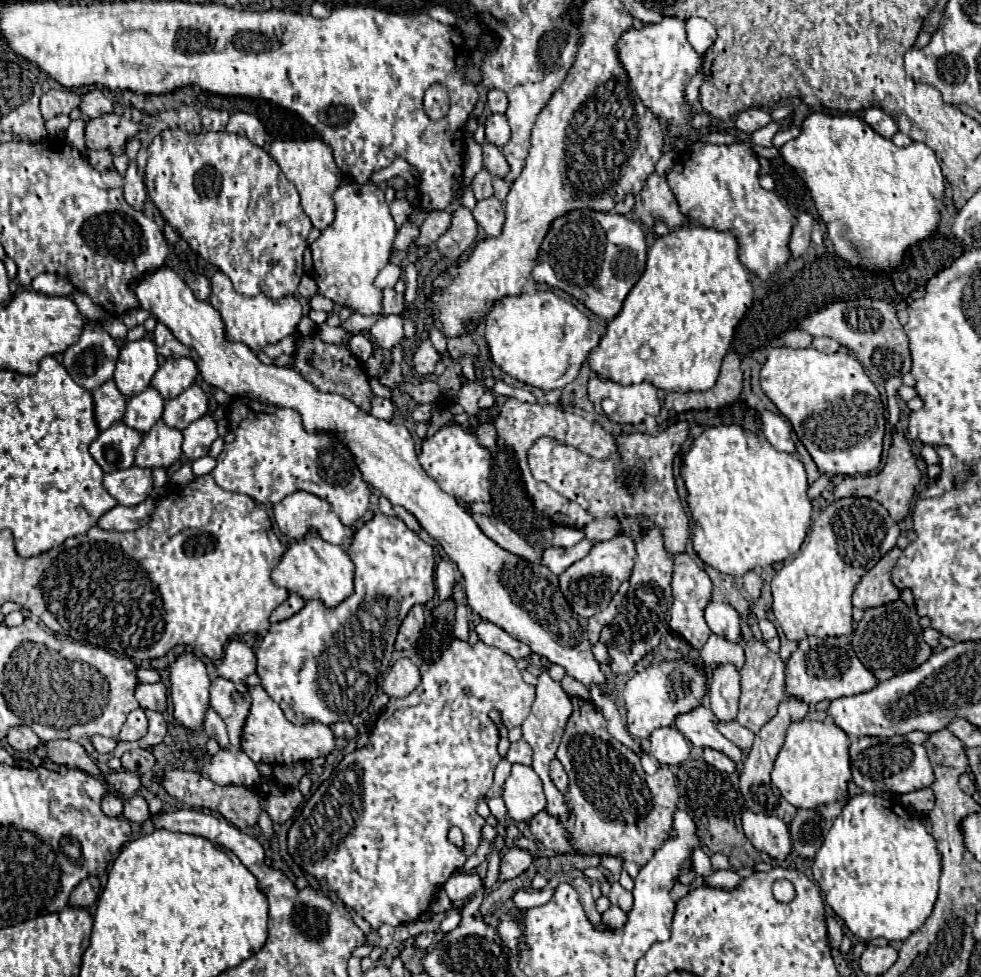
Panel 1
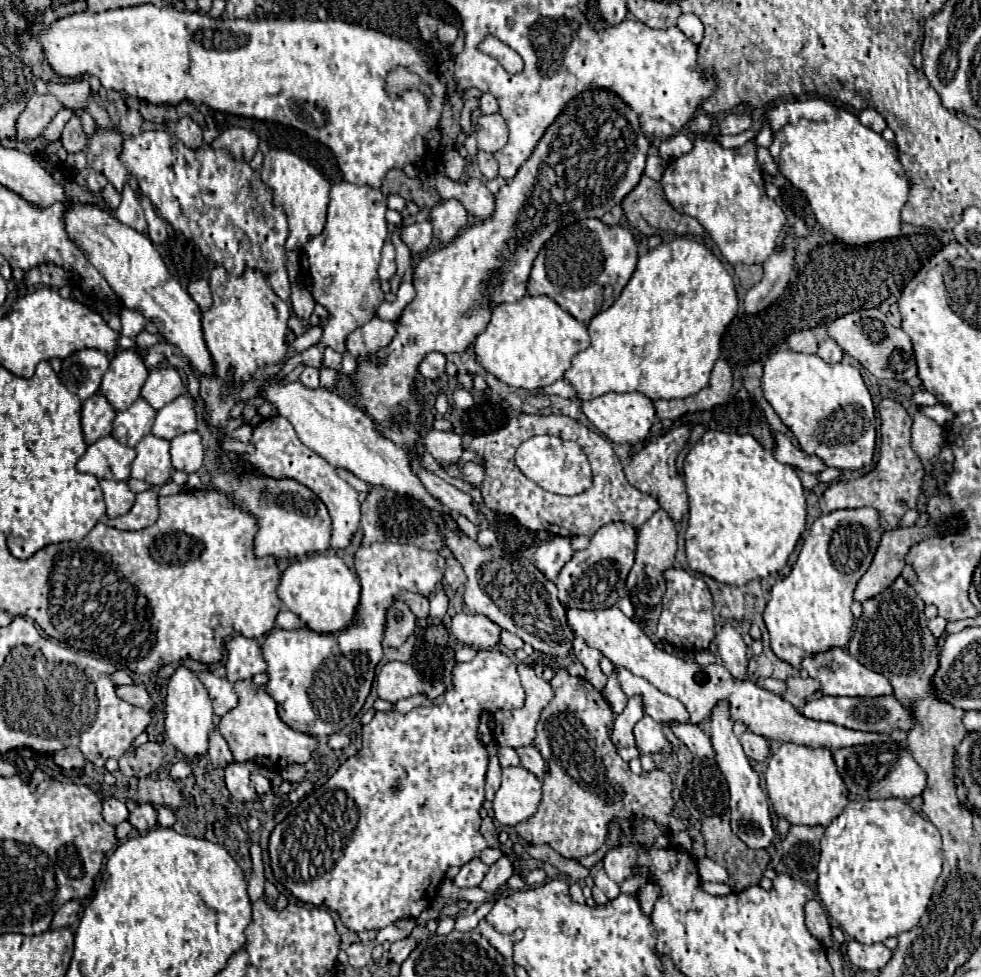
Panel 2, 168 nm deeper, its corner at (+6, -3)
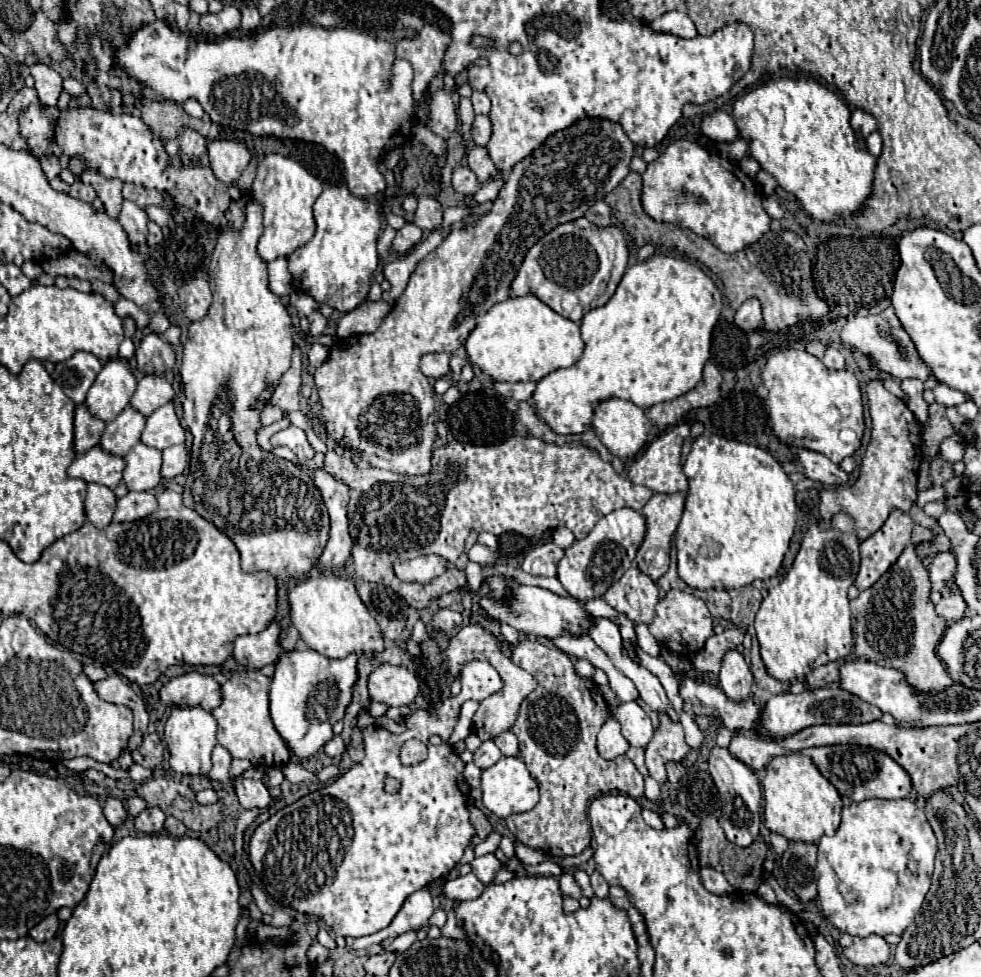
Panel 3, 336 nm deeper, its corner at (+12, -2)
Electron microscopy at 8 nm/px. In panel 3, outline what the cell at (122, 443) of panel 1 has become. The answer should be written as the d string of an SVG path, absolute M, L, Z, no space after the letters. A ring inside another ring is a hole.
M96 445L72 461L72 465L68 467L68 477L116 489L116 485L122 479L124 467L126 463L122 457L110 455Z

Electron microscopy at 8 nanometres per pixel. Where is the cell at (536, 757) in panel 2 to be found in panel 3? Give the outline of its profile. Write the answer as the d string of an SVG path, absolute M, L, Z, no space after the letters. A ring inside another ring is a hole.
M504 731L504 733L496 735L494 743L502 751L502 755L512 755L512 757L520 755L518 753L518 739L516 739L516 735L512 731Z

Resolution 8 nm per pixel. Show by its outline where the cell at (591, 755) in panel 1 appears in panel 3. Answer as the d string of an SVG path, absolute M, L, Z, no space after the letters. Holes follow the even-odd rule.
M518 641L512 645L512 661L534 675L538 687L522 701L512 733L520 741L520 757L540 787L540 801L524 813L506 819L508 829L524 845L542 849L546 855L580 855L590 845L588 801L612 791L642 797L644 779L634 763L622 755L606 761L596 751L596 735L610 717L598 685L574 671L570 657L540 641Z

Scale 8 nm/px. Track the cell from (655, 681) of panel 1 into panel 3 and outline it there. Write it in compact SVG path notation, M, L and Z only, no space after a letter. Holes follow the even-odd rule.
M608 719L598 733L598 753L604 759L616 759L628 751L628 741L622 737L618 721Z

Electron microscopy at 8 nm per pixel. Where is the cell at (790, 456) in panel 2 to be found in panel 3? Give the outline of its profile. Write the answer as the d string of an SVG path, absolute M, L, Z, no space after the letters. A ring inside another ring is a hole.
M798 449L798 465L802 465L804 475L808 479L820 481L824 485L846 485L850 481L850 475L844 473L836 463L832 463L822 453L810 451L810 449Z

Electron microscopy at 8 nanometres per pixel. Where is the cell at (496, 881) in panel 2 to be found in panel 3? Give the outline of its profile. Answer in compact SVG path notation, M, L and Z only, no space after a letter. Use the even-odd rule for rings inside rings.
M468 873L454 879L444 879L440 887L442 887L442 897L452 901L456 899L466 901L466 899L476 899L482 893L484 883L474 873Z

